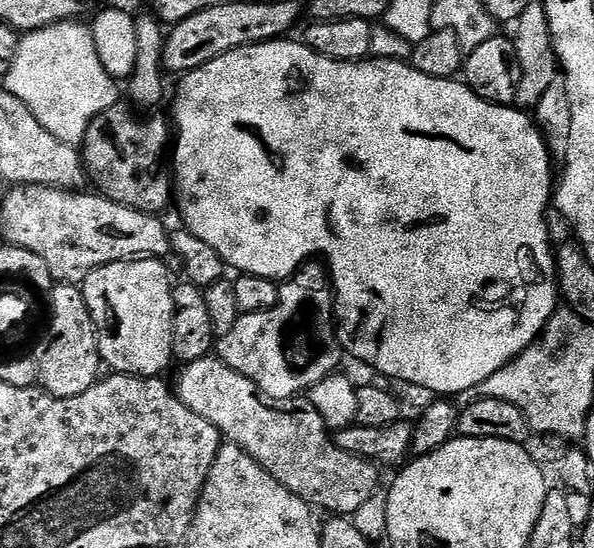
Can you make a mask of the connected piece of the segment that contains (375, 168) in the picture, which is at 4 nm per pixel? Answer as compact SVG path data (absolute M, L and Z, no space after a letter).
M280 38L270 40L264 44L250 44L244 48L231 49L223 56L215 57L212 61L205 62L200 68L193 69L182 77L179 84L179 97L175 100L175 120L174 127L177 129L177 139L173 144L173 180L177 185L177 204L183 211L183 220L186 231L197 234L201 242L209 242L217 254L227 263L228 269L239 274L248 276L260 276L269 278L276 282L286 282L296 275L295 272L310 256L315 256L320 252L327 256L331 263L331 276L335 279L335 288L339 291L339 316L337 312L337 335L342 347L348 353L351 352L359 360L364 360L367 364L372 364L383 376L388 376L391 380L404 380L407 384L416 384L419 388L424 388L427 392L435 392L439 398L456 398L462 392L478 389L480 384L485 383L497 370L501 370L509 362L513 362L528 348L534 340L538 340L543 334L543 329L551 320L557 305L561 300L559 282L555 270L557 259L556 249L551 248L551 228L547 225L547 203L553 200L553 184L551 188L551 163L553 157L551 149L547 147L543 133L539 131L539 125L535 123L530 115L527 116L522 107L508 106L505 104L494 104L485 98L481 98L474 90L467 87L466 83L458 79L437 78L425 74L421 70L414 68L406 59L403 60L334 60L328 56L323 56L319 52L314 52L306 42L299 44L295 38Z

